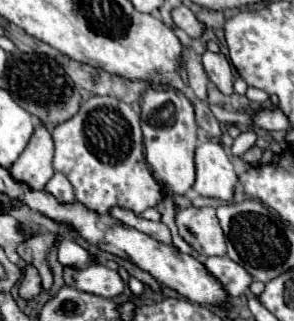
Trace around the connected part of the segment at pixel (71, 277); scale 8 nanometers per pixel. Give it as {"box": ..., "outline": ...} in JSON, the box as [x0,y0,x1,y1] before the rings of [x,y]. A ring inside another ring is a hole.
{"box":[63,261,125,297],"outline":[[[95,261],[85,269],[63,267],[63,279],[69,287],[93,293],[99,297],[117,297],[125,289],[125,281],[117,271],[105,267],[103,261]]]}

